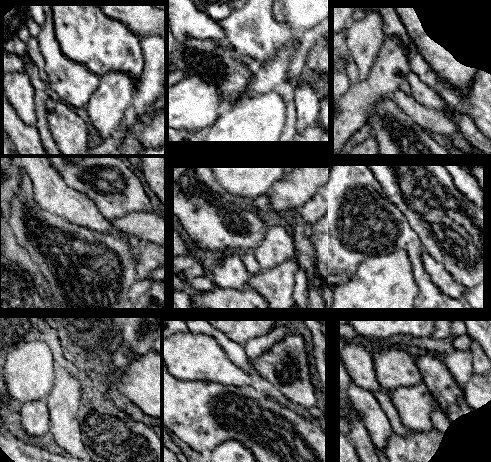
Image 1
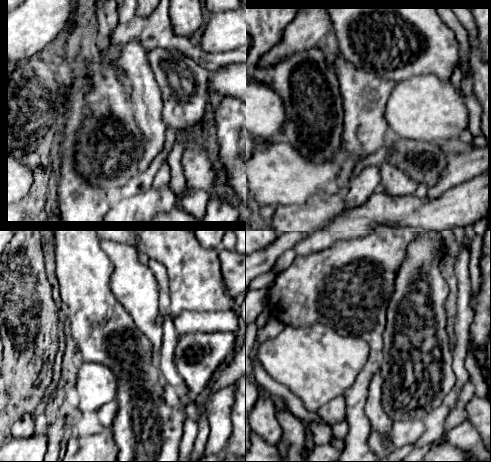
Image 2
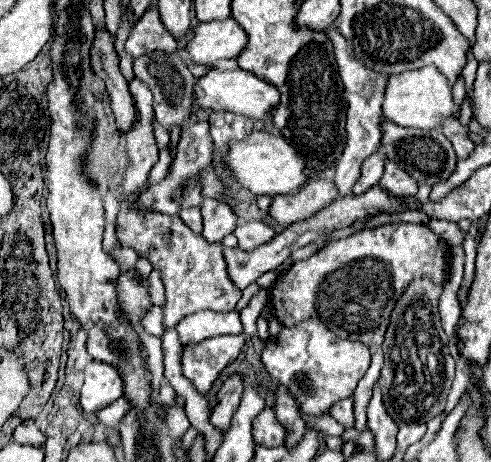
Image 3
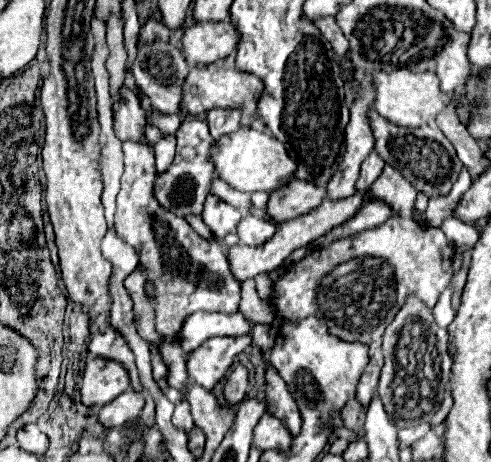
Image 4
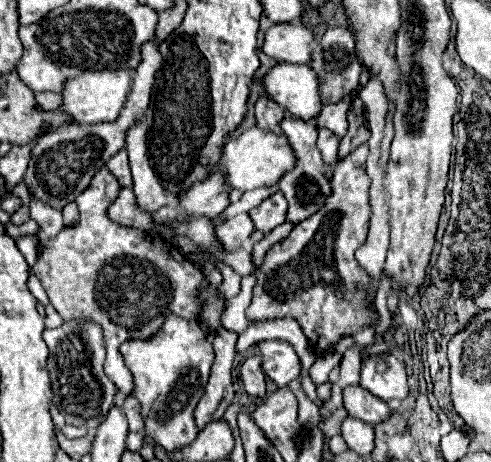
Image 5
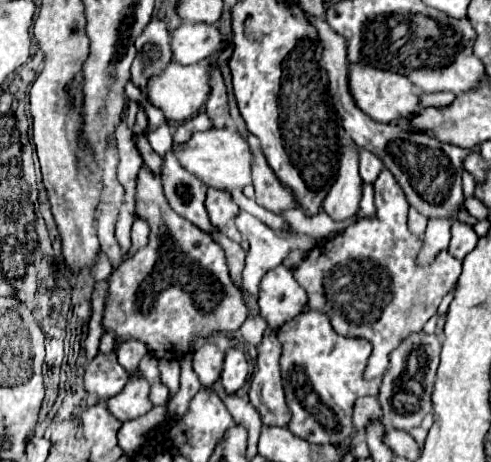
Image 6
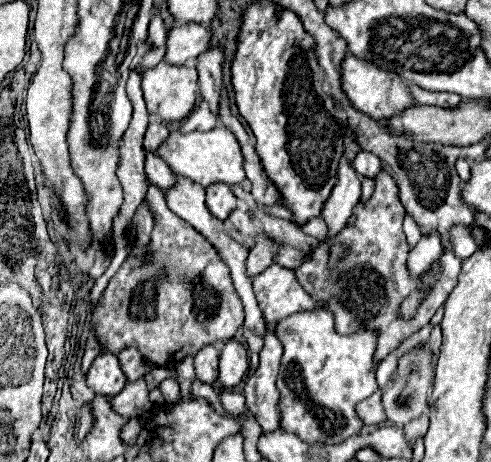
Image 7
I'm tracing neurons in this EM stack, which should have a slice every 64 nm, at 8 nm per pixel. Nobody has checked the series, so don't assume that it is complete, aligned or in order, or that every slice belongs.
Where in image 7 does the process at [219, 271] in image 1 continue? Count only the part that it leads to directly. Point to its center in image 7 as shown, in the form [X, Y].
[221, 200]

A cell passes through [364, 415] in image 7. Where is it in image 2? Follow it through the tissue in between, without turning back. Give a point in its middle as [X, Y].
[334, 411]

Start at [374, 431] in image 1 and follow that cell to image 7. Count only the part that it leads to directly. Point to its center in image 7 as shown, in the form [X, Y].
[233, 362]

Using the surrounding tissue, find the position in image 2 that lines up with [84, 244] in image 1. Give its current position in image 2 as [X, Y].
[125, 121]

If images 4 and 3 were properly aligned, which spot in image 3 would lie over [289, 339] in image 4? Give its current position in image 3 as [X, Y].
[289, 339]

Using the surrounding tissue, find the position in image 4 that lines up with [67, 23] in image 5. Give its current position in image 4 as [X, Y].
[423, 23]

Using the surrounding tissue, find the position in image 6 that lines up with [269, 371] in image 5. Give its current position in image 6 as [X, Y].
[221, 371]

